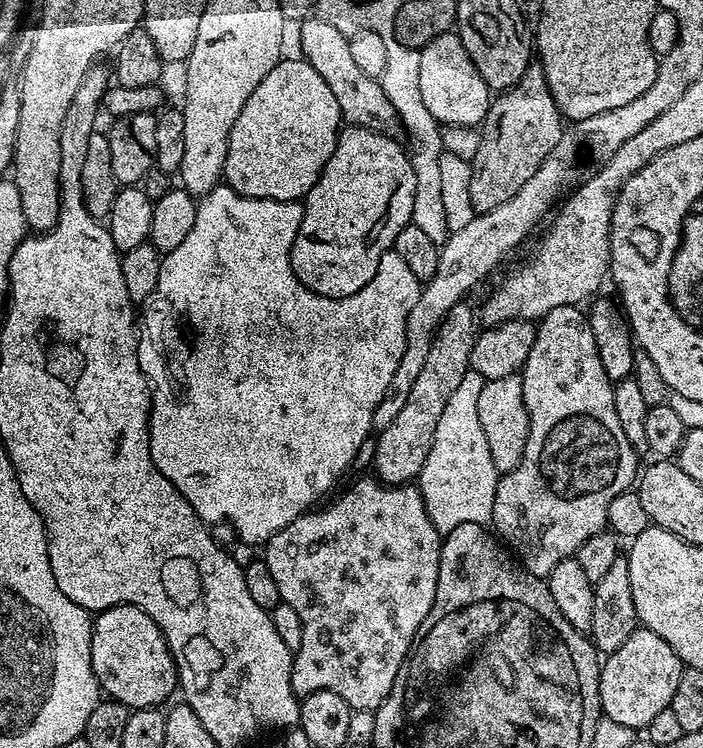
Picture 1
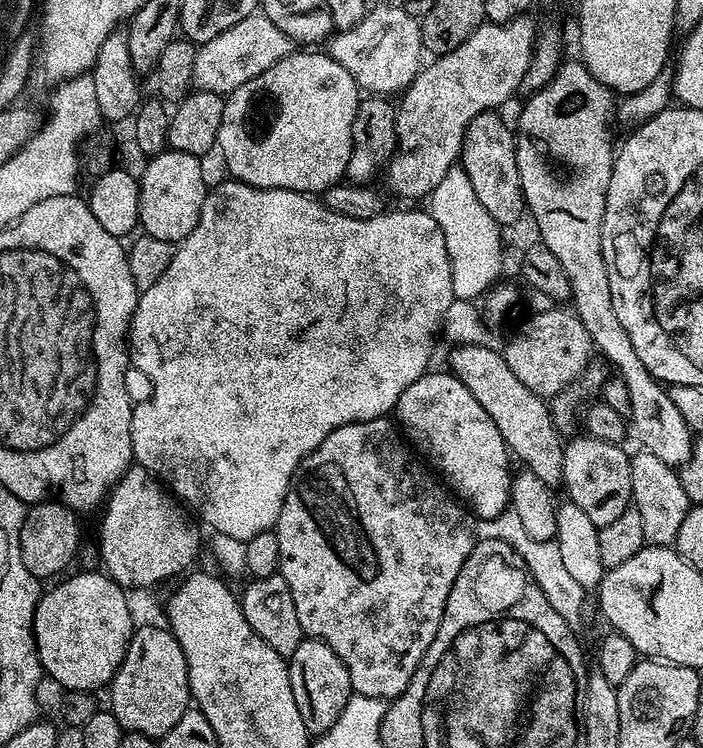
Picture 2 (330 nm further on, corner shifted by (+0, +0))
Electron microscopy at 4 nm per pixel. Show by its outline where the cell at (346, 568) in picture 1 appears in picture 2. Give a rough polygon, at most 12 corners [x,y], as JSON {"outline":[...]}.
{"outline":[[388,418],[338,426],[274,529],[355,695],[414,678],[469,513]]}

